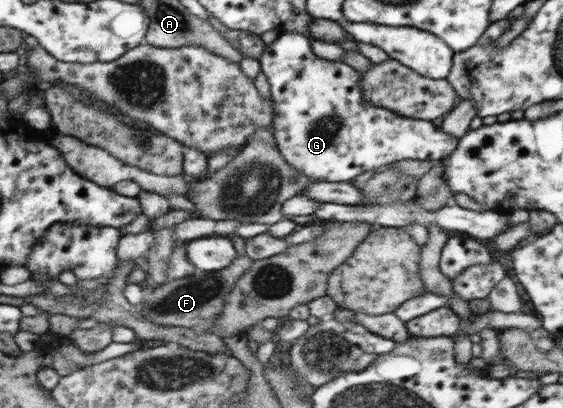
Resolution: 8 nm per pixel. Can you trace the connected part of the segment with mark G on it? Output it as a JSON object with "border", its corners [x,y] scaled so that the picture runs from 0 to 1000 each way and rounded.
{"border":[[[506,78],[472,110],[460,142],[462,169],[474,186],[488,267],[485,324],[496,375],[519,412],[560,444],[611,446],[666,414],[682,414],[719,390],[774,397],[798,385],[812,360],[812,338],[774,314],[766,297],[709,284],[687,265],[655,255],[647,243],[639,176],[609,150],[577,147],[556,132],[545,86]]]}

